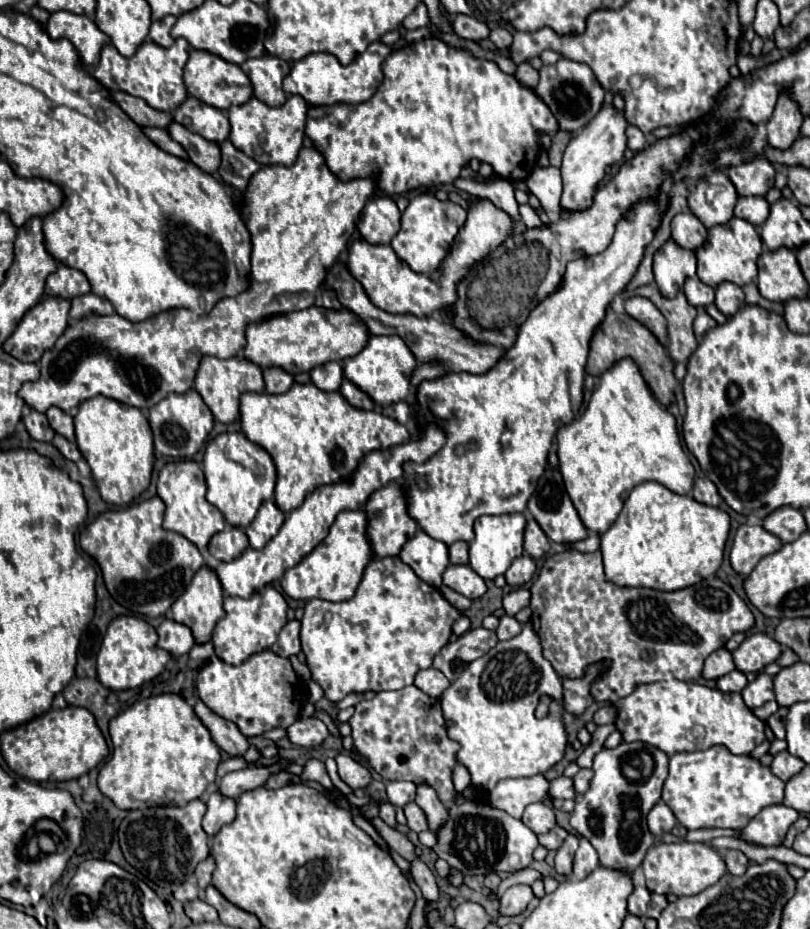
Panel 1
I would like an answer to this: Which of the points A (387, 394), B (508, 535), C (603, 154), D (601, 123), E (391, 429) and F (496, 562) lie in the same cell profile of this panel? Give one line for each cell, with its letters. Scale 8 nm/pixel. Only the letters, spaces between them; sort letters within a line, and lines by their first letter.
A
B F
C D
E

